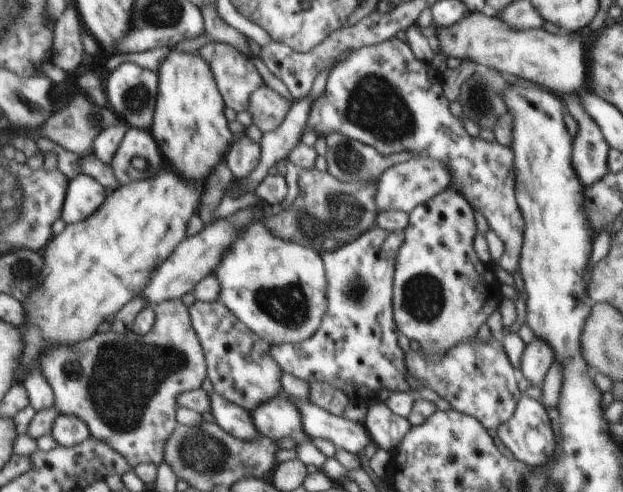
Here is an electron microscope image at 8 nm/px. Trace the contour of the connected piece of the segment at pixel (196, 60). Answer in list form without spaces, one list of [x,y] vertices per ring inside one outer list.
[[[171,48],[167,57],[160,63],[157,70],[157,101],[155,102],[155,113],[153,116],[152,134],[160,153],[165,161],[183,178],[189,182],[203,182],[209,174],[215,170],[215,166],[223,160],[223,154],[232,146],[233,134],[228,128],[228,121],[224,114],[225,102],[219,94],[213,72],[209,64],[201,56],[187,54]]]

